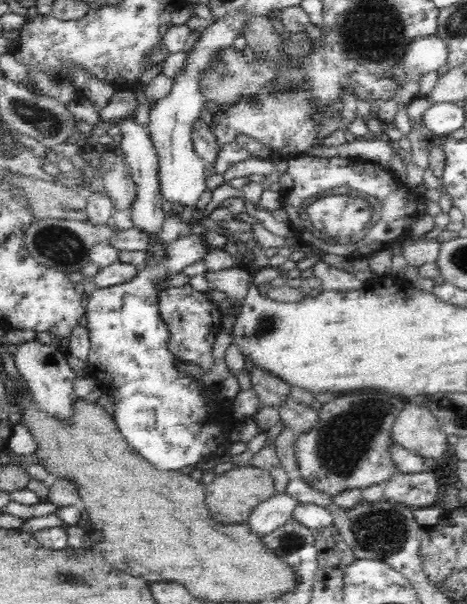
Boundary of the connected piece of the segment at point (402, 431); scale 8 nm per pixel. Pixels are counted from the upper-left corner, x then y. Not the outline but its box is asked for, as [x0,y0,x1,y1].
[392,402,450,460]

